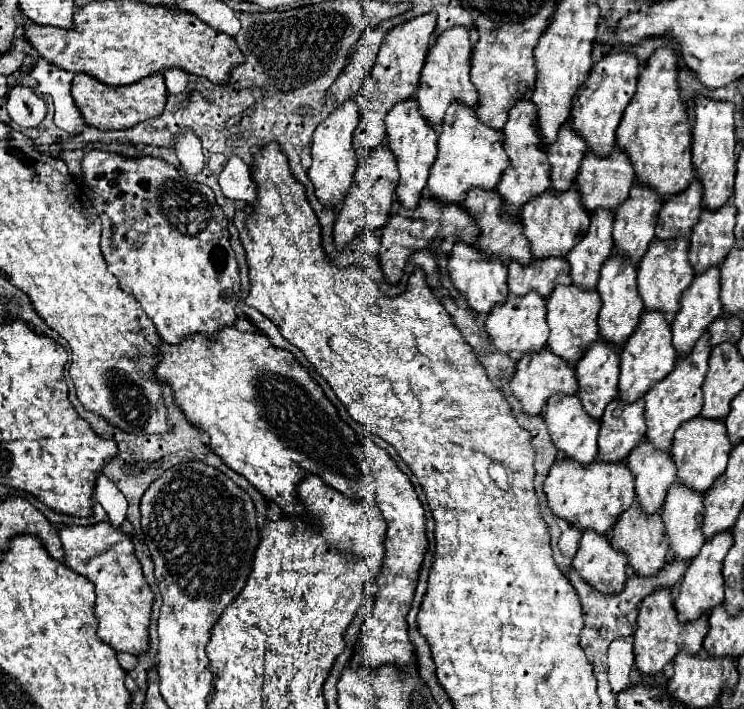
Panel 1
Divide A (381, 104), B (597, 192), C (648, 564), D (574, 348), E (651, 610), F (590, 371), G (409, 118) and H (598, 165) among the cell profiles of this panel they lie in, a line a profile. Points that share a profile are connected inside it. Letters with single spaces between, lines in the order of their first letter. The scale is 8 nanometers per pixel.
A
B H
C
D
E
F
G

